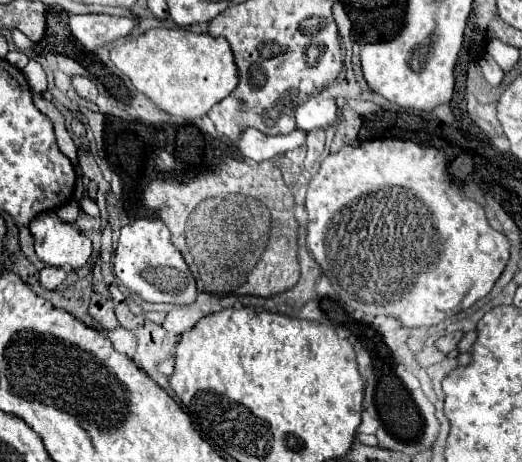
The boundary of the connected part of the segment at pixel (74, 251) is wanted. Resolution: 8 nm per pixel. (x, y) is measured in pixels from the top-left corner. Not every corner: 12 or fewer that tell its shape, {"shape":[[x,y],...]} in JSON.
{"shape":[[53,211],[31,221],[37,257],[75,271],[91,241]]}

